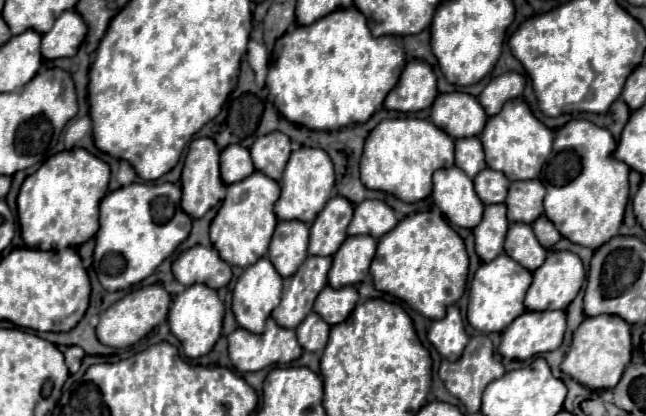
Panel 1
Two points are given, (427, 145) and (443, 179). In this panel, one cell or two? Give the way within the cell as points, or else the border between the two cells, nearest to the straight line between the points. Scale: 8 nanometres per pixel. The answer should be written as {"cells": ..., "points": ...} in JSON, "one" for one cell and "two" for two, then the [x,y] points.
{"cells":"two","points":[[430,198],[431,193],[433,192],[434,172],[437,172],[441,169],[452,168],[452,166],[455,165]]}

